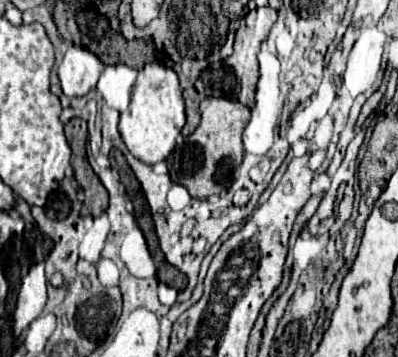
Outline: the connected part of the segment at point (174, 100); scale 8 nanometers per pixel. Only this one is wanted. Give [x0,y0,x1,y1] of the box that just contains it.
[118,62,185,166]

